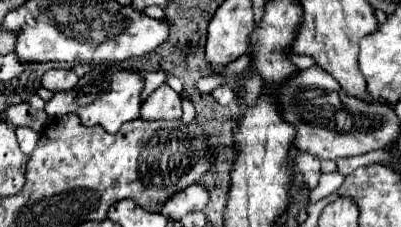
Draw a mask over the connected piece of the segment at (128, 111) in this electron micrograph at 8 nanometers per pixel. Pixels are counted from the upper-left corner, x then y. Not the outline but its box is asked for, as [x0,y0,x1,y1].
[45,67,143,133]

